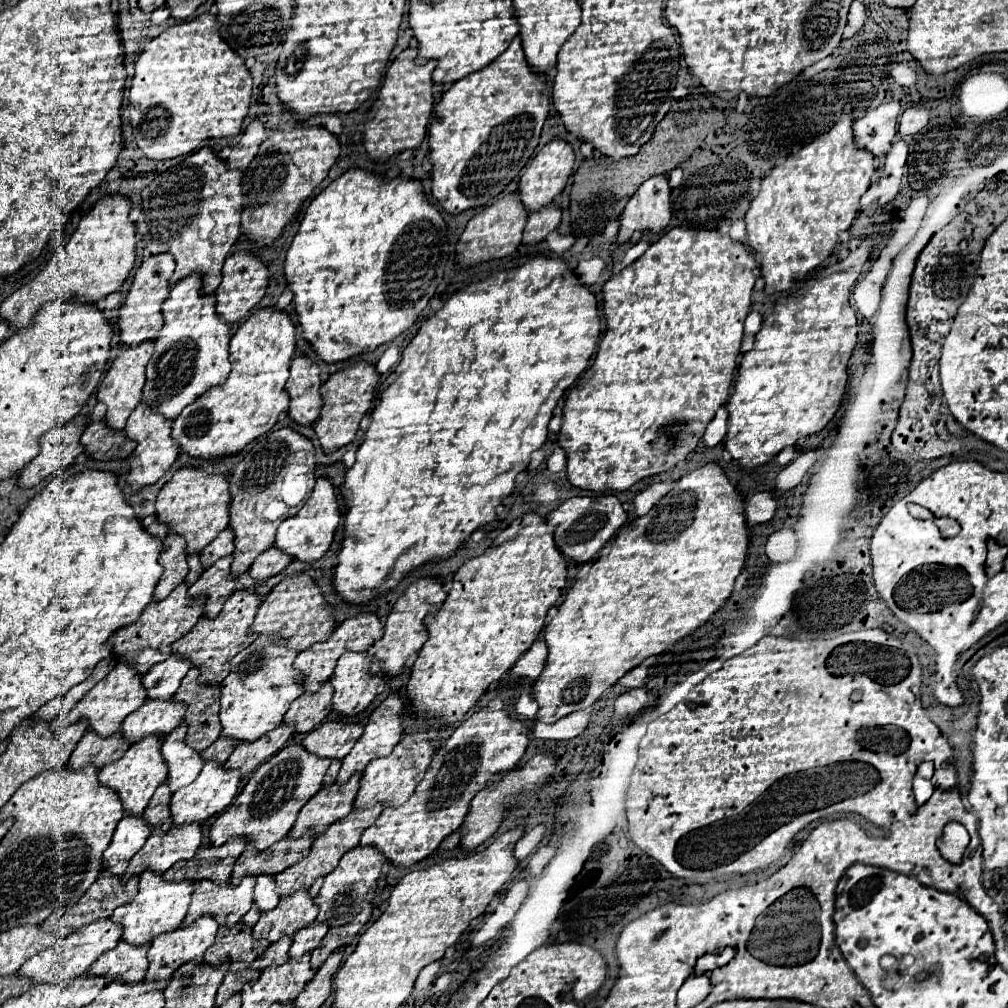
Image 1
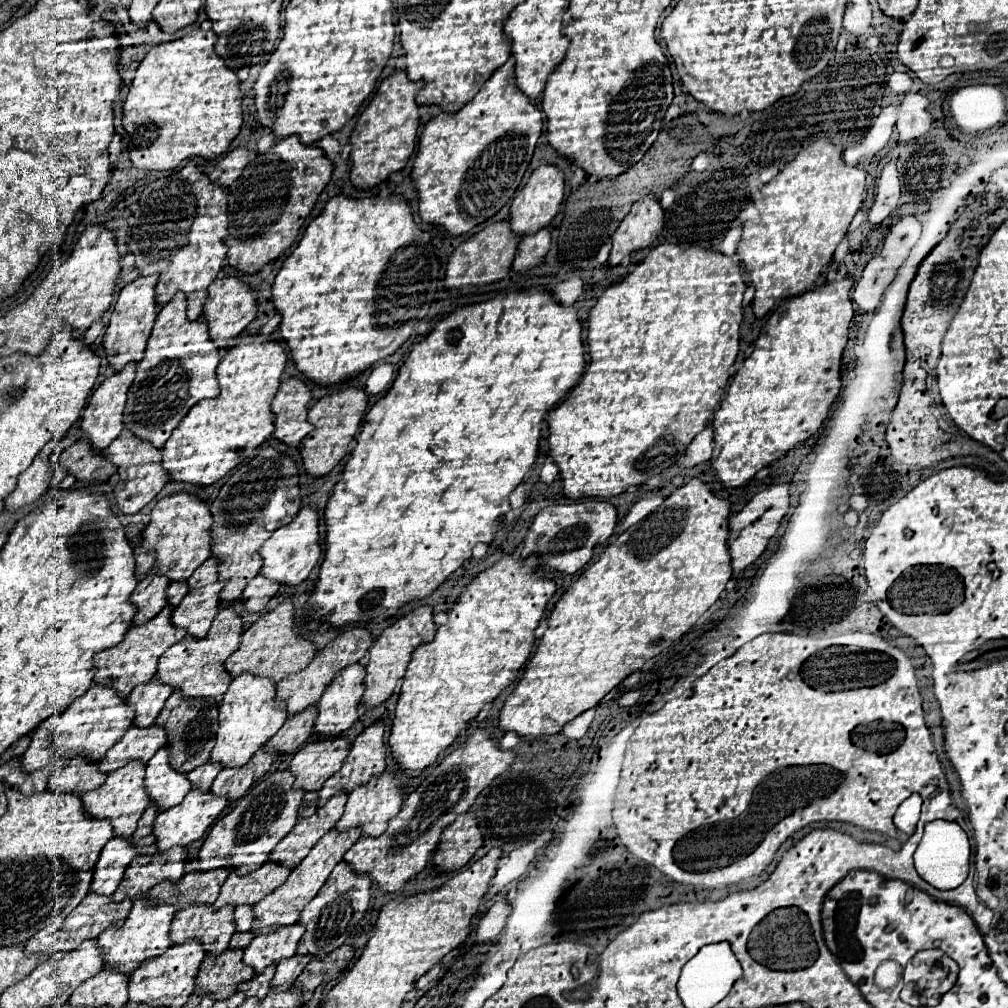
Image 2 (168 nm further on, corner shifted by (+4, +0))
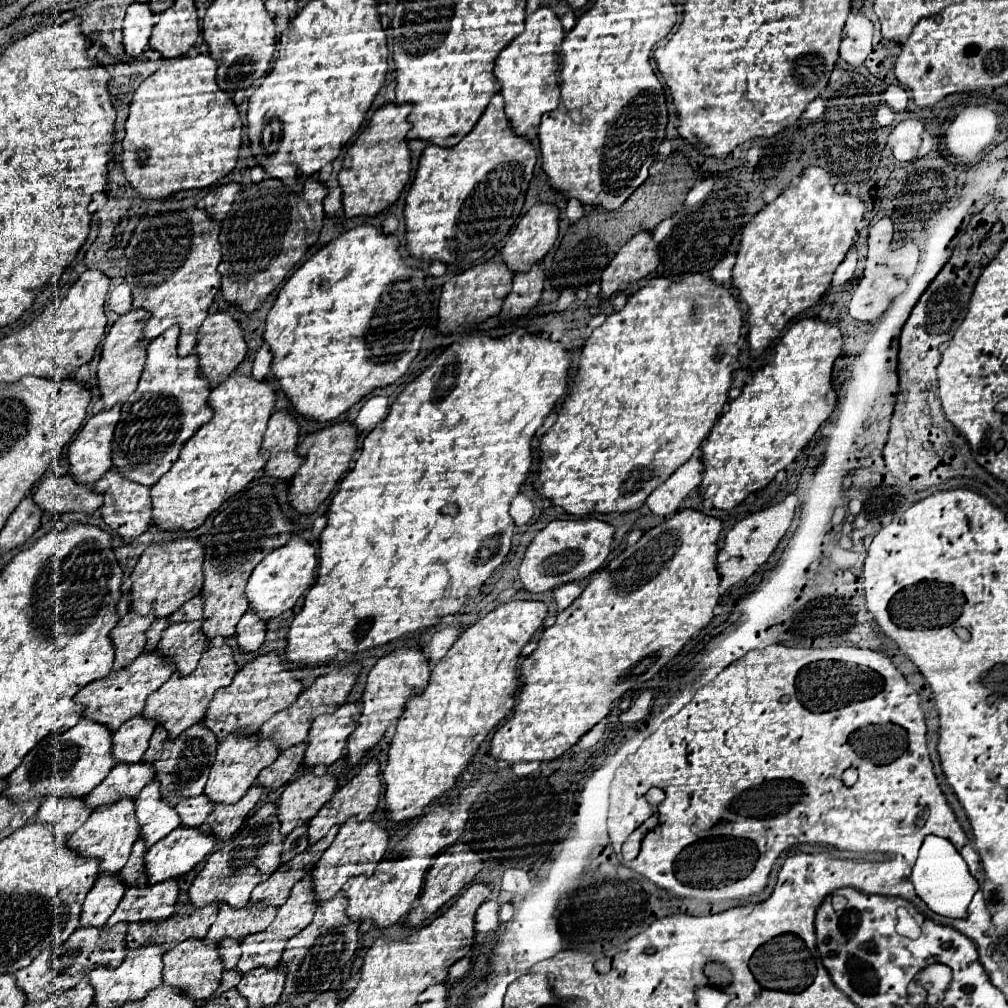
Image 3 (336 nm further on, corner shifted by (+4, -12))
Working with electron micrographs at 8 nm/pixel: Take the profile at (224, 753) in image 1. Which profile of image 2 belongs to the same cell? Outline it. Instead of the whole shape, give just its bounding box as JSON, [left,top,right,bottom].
[188,760,222,790]

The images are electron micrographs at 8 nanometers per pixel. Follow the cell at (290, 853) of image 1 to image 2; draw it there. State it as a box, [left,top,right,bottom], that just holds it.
[214,862,290,908]

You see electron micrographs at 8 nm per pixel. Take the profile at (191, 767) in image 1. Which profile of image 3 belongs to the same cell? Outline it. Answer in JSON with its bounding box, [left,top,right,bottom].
[136,780,180,850]

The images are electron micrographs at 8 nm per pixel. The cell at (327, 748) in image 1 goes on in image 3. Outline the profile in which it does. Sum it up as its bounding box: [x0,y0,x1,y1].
[278,772,338,836]

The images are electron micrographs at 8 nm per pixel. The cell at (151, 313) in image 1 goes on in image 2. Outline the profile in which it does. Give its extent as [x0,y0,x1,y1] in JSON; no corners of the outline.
[102,274,160,370]

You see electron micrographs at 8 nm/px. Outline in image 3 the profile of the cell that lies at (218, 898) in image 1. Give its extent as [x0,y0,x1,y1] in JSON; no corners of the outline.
[164,940,222,1000]

